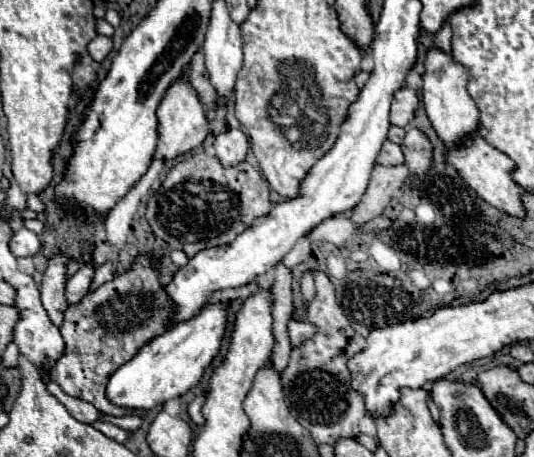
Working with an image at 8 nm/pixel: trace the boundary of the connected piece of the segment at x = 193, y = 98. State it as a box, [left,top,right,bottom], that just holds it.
[155,74,209,160]

